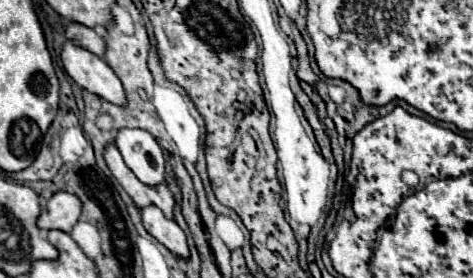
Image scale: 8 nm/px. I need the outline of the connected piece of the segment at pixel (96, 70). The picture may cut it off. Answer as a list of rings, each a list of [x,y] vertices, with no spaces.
[[[67,42],[63,46],[61,60],[63,60],[67,74],[81,88],[97,94],[99,98],[103,98],[115,106],[127,106],[127,94],[123,90],[123,84],[103,58],[95,56],[93,52],[85,50],[85,48],[79,48],[79,46]]]

